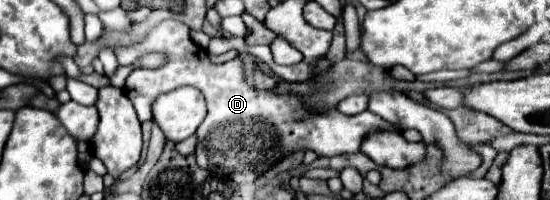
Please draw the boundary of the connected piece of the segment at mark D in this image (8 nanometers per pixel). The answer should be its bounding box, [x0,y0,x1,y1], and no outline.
[116,20,400,184]

